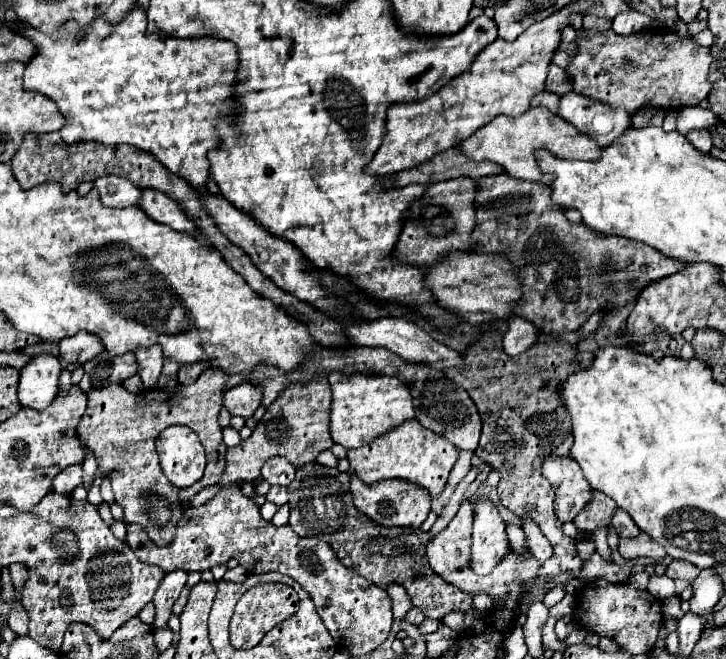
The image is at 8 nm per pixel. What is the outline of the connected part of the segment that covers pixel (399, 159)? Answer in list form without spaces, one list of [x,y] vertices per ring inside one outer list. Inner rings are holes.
[[[591,2],[569,4],[561,12],[529,26],[513,42],[497,38],[493,44],[489,44],[479,52],[479,56],[475,58],[475,62],[467,72],[455,76],[447,86],[443,86],[431,98],[411,104],[391,104],[387,110],[387,120],[385,120],[387,132],[383,144],[379,146],[371,164],[363,172],[373,176],[387,176],[387,174],[397,174],[401,170],[409,170],[447,148],[455,148],[475,130],[479,130],[499,114],[519,116],[527,112],[531,96],[543,92],[551,56],[561,40],[559,30],[569,26],[567,14],[569,12],[583,14],[589,6]]]

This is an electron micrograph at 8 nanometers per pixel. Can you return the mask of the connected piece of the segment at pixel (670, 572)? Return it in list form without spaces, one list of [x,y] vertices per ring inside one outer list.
[[[674,559],[669,566],[667,566],[667,576],[672,579],[682,579],[689,583],[699,575],[700,569],[695,565],[681,559]]]

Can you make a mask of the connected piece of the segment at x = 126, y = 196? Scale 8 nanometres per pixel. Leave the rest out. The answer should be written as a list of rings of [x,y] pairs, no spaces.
[[[103,176],[93,182],[93,188],[99,192],[99,200],[105,206],[127,208],[137,206],[141,200],[141,190],[119,176]]]

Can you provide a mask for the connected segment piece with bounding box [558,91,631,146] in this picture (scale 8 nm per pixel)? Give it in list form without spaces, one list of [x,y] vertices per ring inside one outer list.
[[[573,91],[562,96],[558,114],[601,146],[611,144],[631,126],[631,116],[625,110],[617,108],[611,114],[611,110],[599,100]]]

